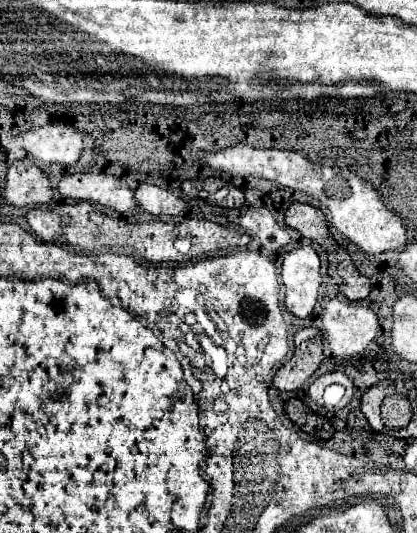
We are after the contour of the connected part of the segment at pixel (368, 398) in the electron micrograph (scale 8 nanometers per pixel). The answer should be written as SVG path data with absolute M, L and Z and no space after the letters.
M382 381L382 383L372 385L360 399L360 409L364 417L368 419L370 427L378 433L390 433L390 429L386 429L386 425L380 419L380 403L386 395L388 395L388 387L386 387L386 381Z

